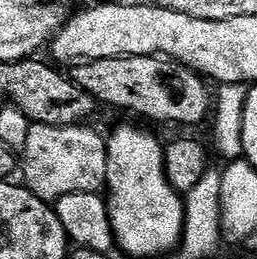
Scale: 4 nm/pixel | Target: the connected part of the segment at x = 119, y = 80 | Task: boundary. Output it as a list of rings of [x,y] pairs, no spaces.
[[[157,55],[154,57],[115,57],[114,59],[98,59],[86,61],[71,70],[72,80],[77,81],[97,102],[114,105],[125,109],[128,113],[141,113],[152,121],[173,121],[176,125],[196,125],[204,116],[209,116],[214,105],[213,94],[208,94],[209,82],[181,61],[173,61],[171,57]]]

